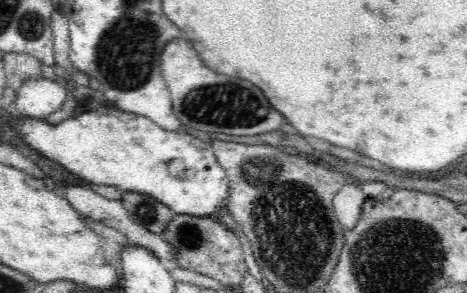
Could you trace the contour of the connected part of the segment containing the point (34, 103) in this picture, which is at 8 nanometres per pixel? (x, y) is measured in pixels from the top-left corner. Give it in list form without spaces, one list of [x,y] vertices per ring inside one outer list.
[[[30,78],[16,93],[16,112],[21,118],[42,118],[58,112],[66,102],[66,91],[60,81]]]

